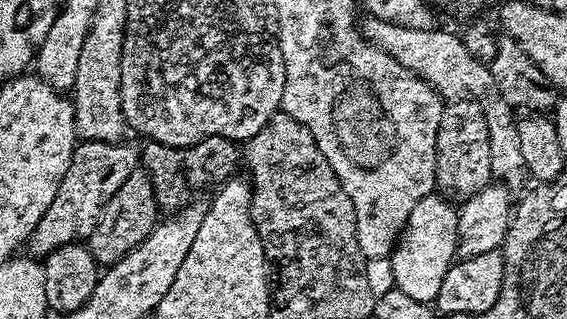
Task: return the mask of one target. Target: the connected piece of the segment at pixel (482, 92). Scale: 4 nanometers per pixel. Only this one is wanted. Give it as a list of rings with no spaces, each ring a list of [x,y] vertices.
[[[376,18],[367,20],[366,24],[365,21],[363,24],[364,31],[372,37],[377,47],[391,54],[391,58],[395,58],[404,68],[427,81],[446,101],[472,98],[480,102],[489,127],[493,176],[508,185],[510,189],[516,190],[521,184],[521,179],[526,179],[527,176],[523,153],[519,150],[518,117],[514,109],[510,108],[507,101],[499,94],[495,86],[495,78],[491,78],[489,73],[488,64],[479,62],[479,58],[471,58],[467,46],[463,46],[456,31],[444,32],[440,26],[415,30],[386,20]]]

